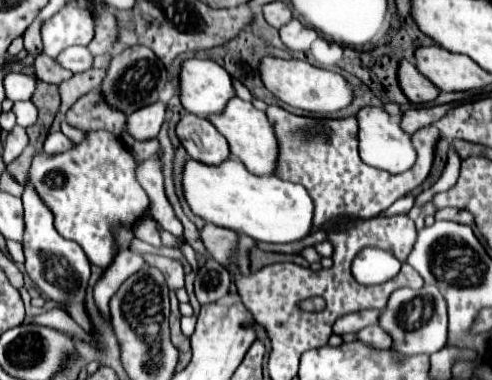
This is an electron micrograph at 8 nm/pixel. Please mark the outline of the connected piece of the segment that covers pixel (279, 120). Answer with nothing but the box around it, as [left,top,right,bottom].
[267,105,441,231]

